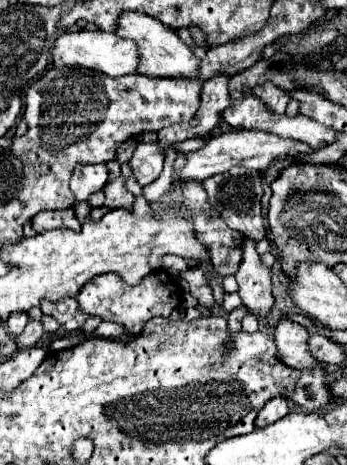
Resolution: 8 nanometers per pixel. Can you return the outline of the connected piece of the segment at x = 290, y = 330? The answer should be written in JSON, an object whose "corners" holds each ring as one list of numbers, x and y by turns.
{"corners":[[281,319,275,329,275,343,277,343,277,357,293,367,293,369,315,369,325,367,323,361,317,357,311,357,311,351,307,349,309,333,303,325,293,323,289,319]]}

